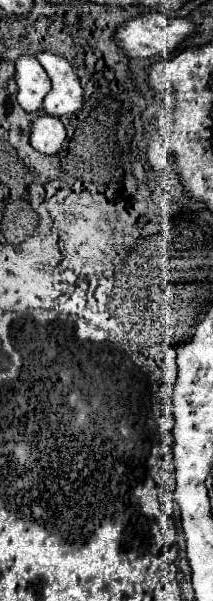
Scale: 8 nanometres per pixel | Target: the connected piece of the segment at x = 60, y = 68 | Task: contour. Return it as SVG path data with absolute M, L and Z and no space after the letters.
M40 52L38 62L52 80L52 92L44 98L44 112L50 116L72 116L84 104L84 90L66 58L52 52Z

